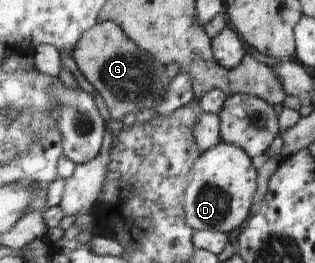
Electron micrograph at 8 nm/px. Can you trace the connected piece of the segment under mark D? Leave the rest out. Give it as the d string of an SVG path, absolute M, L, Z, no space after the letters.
M220 141L205 150L191 166L191 177L183 192L183 218L193 232L233 232L246 222L253 213L253 196L256 192L258 173L252 159L233 144Z

